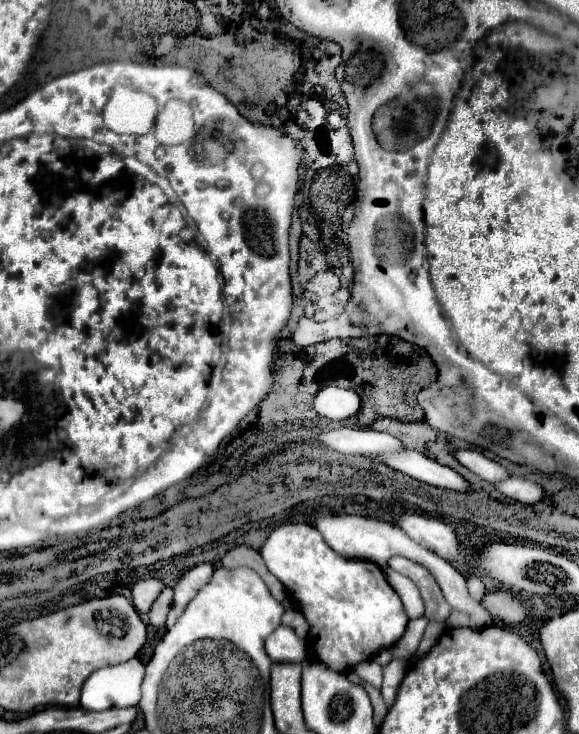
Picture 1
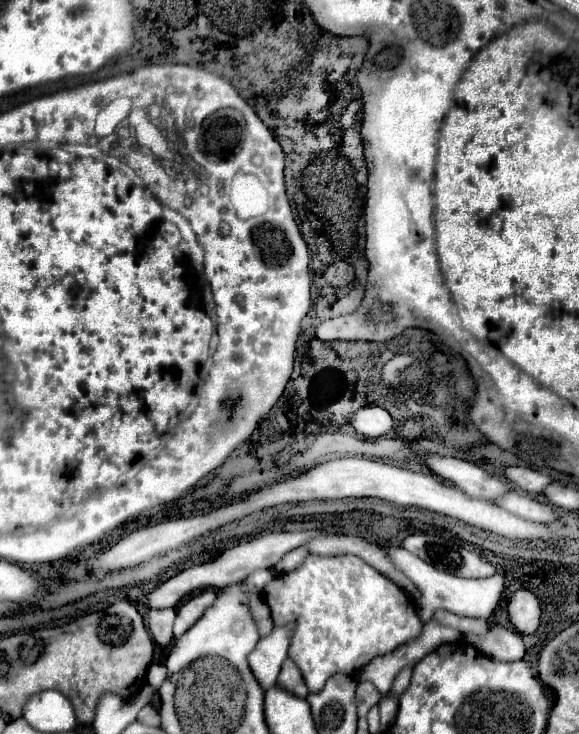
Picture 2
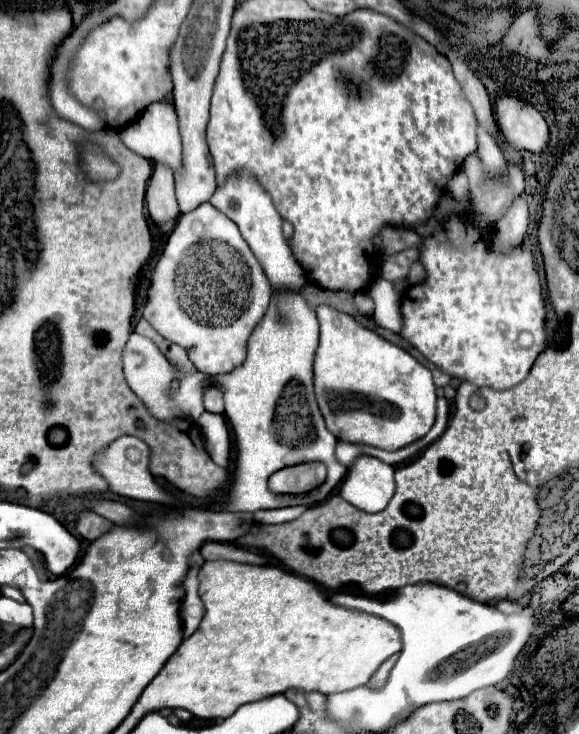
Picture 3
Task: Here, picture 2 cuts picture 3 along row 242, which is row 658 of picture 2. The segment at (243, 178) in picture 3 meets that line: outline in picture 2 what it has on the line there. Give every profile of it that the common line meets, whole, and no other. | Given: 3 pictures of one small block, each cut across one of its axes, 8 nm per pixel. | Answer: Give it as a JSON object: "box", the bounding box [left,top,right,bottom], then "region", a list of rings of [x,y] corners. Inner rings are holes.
{"box":[248,624,294,690],"region":[[[294,624],[274,626],[274,630],[268,636],[260,638],[256,648],[248,656],[250,668],[264,690],[276,684],[280,666],[288,658],[292,632],[294,632]]]}

